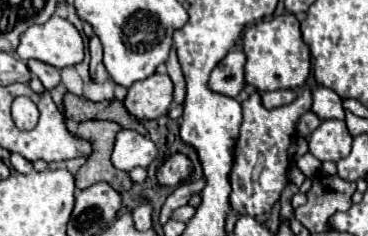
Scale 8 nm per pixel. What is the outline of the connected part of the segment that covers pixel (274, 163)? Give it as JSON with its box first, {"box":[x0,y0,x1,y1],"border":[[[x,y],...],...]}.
{"box":[231,89,311,215],"border":[[[303,89],[301,95],[283,107],[265,109],[261,103],[261,95],[255,91],[243,105],[243,125],[241,135],[235,145],[235,163],[231,171],[231,209],[239,215],[263,215],[271,211],[271,207],[279,201],[279,195],[289,183],[289,145],[295,137],[295,123],[299,115],[311,109],[311,91]]]}

